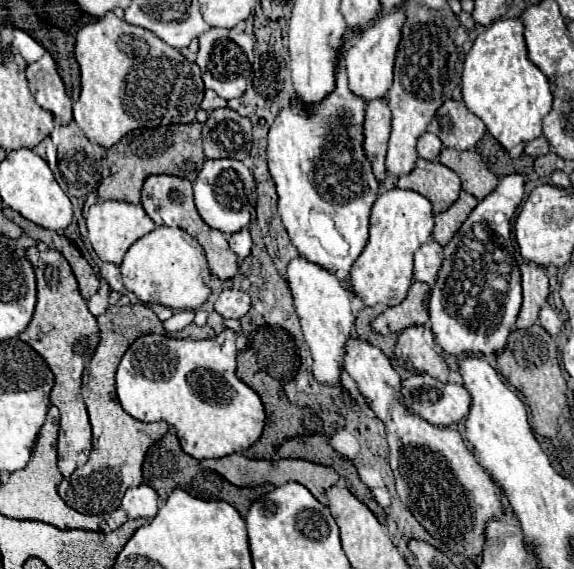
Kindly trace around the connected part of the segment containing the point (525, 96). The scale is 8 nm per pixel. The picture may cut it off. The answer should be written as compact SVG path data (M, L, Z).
M519 18L495 20L475 38L463 62L461 92L465 106L483 120L491 136L507 150L517 142L531 142L541 136L541 124L551 110L553 96L547 76L527 58Z

